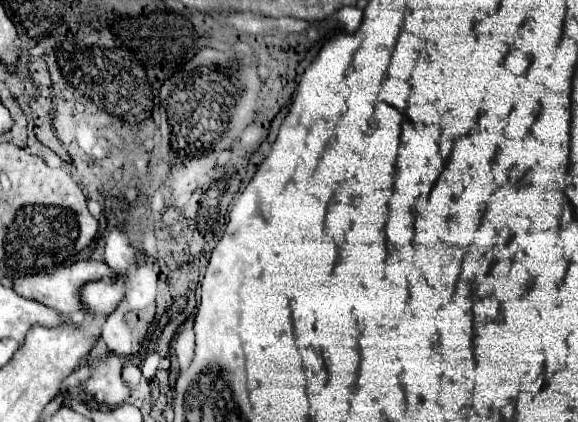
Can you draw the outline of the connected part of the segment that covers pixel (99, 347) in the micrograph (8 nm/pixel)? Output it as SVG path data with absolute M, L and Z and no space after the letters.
M98 339L88 355L88 361L92 363L92 373L86 381L82 381L84 393L92 399L96 399L96 395L102 395L102 401L106 405L124 403L130 397L130 389L122 379L124 359L108 353L104 341Z

